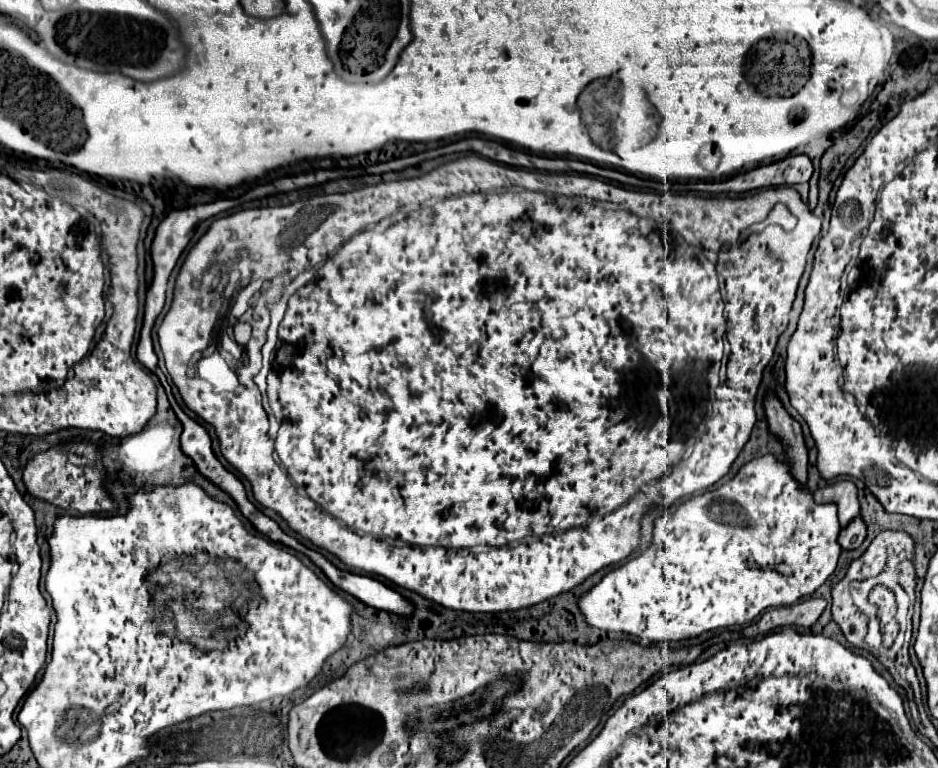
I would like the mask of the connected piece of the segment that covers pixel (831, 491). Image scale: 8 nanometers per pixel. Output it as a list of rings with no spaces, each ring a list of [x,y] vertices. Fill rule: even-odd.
[[[836,482],[832,486],[820,488],[814,492],[814,502],[816,504],[830,504],[834,502],[838,506],[838,520],[840,526],[848,526],[858,516],[858,496],[856,496],[856,486],[854,482]]]

